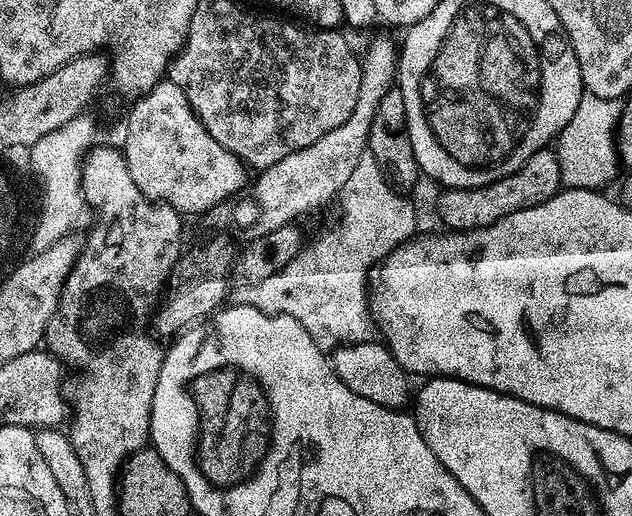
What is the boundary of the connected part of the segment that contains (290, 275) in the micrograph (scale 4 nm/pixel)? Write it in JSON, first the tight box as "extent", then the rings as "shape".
{"extent":[233,152,416,352],"shape":[[[364,152],[357,160],[357,164],[353,168],[353,172],[349,175],[349,180],[345,180],[345,188],[339,191],[337,195],[337,203],[339,202],[339,219],[332,224],[331,230],[327,230],[320,236],[316,242],[308,241],[299,254],[289,260],[289,264],[285,264],[285,268],[281,268],[281,272],[273,272],[273,276],[269,276],[266,280],[261,280],[252,286],[244,285],[243,290],[234,291],[233,298],[238,305],[252,306],[266,314],[284,314],[285,316],[293,316],[293,320],[297,320],[301,324],[301,328],[305,328],[305,332],[309,332],[309,336],[313,336],[313,340],[324,352],[334,351],[336,348],[344,344],[354,344],[356,342],[370,342],[376,337],[377,327],[374,320],[371,319],[369,309],[369,279],[373,271],[378,267],[383,259],[388,258],[390,254],[397,249],[400,244],[408,241],[416,233],[415,230],[415,206],[407,198],[402,198],[402,193],[397,192],[396,187],[387,181],[387,177],[381,172],[377,160],[373,160],[370,152]]]}

